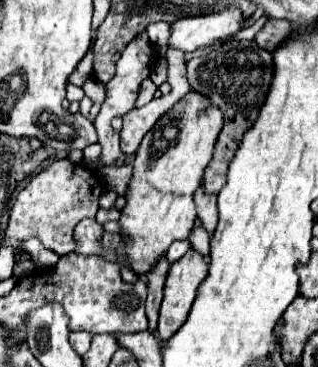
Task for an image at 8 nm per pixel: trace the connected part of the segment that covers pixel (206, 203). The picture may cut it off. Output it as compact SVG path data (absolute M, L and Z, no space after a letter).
M199 187L199 193L195 193L195 205L197 205L197 217L201 219L201 225L207 229L209 235L213 235L217 227L215 195L203 195L203 187Z

